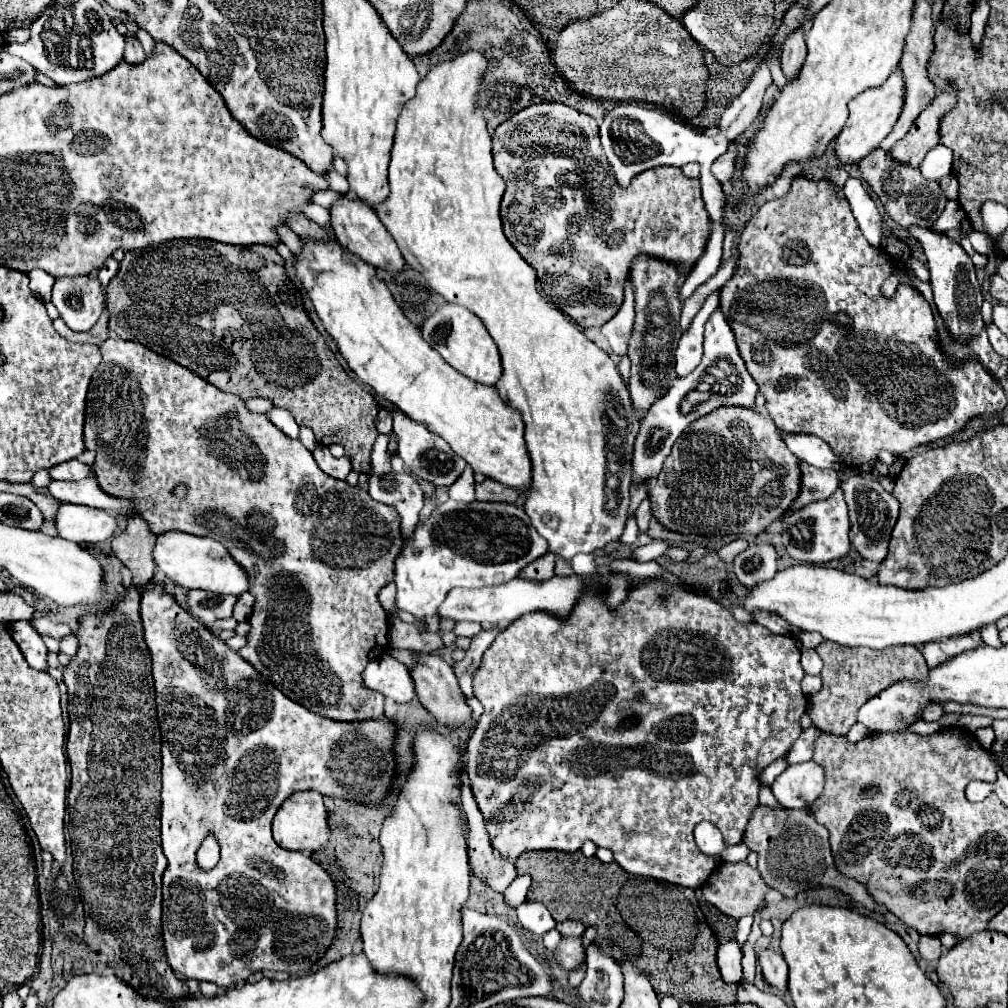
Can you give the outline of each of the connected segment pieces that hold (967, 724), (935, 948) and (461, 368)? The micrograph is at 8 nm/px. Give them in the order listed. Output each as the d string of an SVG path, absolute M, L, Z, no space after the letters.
M961 715L959 721L957 721L959 727L963 727L971 733L975 733L979 727L989 727L991 723L993 723L991 717L975 717L975 715Z
M923 935L919 939L919 953L929 963L935 963L941 957L941 953L943 953L943 945L941 945L939 937L937 935Z
M443 303L431 317L425 319L421 327L423 339L441 353L441 357L459 373L465 377L483 383L483 385L495 385L501 375L501 355L497 351L495 341L487 333L481 319L471 313L469 309L455 305L455 303Z

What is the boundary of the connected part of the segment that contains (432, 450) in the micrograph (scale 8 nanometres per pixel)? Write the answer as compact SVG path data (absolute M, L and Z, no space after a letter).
M391 409L391 417L393 417L393 433L397 437L397 455L403 459L405 469L415 475L417 479L425 479L433 485L453 485L457 481L457 477L463 473L465 469L465 461L455 455L455 451L435 433L431 433L425 425L415 423L413 419L409 419L405 413L401 413L399 409Z

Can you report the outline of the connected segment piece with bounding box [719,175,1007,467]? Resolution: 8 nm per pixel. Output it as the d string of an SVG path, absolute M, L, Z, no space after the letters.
M803 175L793 179L791 191L781 197L781 199L769 199L765 201L765 205L761 205L751 221L745 225L739 243L737 243L737 267L733 277L721 287L719 293L719 307L723 311L723 315L727 317L737 347L739 347L739 355L745 361L747 371L751 373L751 377L755 379L759 393L765 397L765 407L771 415L771 419L775 421L777 429L781 433L787 435L817 435L821 439L825 439L833 451L841 457L841 461L849 467L859 467L863 463L871 463L877 461L877 455L881 449L891 451L895 455L907 453L923 443L931 443L937 439L945 439L945 437L953 437L957 431L961 431L967 421L973 415L983 415L983 417L993 417L995 413L999 413L1005 405L1007 405L1007 397L1003 393L1003 387L997 387L995 379L989 375L989 371L979 363L979 361L967 361L961 365L947 361L947 357L939 351L937 347L937 333L935 333L935 321L933 321L933 313L929 303L925 301L925 297L907 285L899 285L897 293L893 297L883 297L881 295L881 285L885 283L885 279L891 275L891 271L895 269L895 263L891 261L891 257L883 251L883 249L875 249L867 243L867 239L863 237L849 201L839 199L835 189L827 183L827 181L809 181Z

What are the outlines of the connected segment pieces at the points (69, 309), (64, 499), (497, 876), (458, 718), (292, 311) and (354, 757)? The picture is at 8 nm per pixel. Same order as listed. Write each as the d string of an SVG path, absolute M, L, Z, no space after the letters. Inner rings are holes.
M89 275L57 277L51 303L73 331L89 331L103 313L105 289Z
M87 477L81 481L51 481L49 493L59 503L77 503L77 505L89 505L103 509L111 515L129 515L131 505L127 499L115 499L107 495L105 491L99 491L99 483L95 483L95 477Z
M463 769L463 787L461 787L461 807L469 821L469 863L471 871L493 891L503 893L507 885L517 877L515 865L499 859L495 851L491 851L487 831L483 829L483 817L479 815L479 807L469 789L467 771Z
M417 653L417 661L415 665L409 669L411 673L411 679L415 683L415 693L421 701L421 705L441 723L441 725L447 725L449 729L455 729L457 725L461 725L463 721L467 721L471 717L471 711L465 703L465 697L459 689L459 683L455 679L455 673L453 673L453 667L447 665L437 653L429 653L429 655L423 655L423 653Z
M175 239L159 247L127 251L117 275L107 285L109 331L173 359L243 401L251 397L271 399L277 407L291 411L299 425L311 427L319 445L341 443L353 459L353 469L367 473L371 447L379 435L375 429L377 401L339 365L305 309L291 303L287 283L291 281L285 275L283 259L271 245L239 247L203 239Z
M151 581L145 585L143 599L141 599L141 619L145 627L145 641L151 651L153 659L153 677L155 677L155 691L157 691L157 719L163 735L163 807L161 807L161 847L163 855L167 857L169 865L163 873L163 941L165 941L165 955L173 969L173 973L179 979L197 979L197 981L211 981L219 987L229 987L233 983L245 983L251 973L271 969L271 971L285 971L285 973L303 973L317 963L323 953L329 949L335 937L335 885L329 877L329 873L315 863L309 855L287 851L279 847L271 835L271 821L279 805L287 799L287 795L295 791L309 791L315 789L329 797L341 797L341 799L357 799L365 803L379 803L389 797L389 787L393 783L395 763L393 763L393 737L395 737L395 725L389 719L381 721L363 721L363 723L335 723L333 719L313 715L299 703L293 703L287 699L277 687L273 687L249 661L245 661L237 651L229 649L225 641L215 637L205 625L201 625L189 611L185 611L177 599L165 591L159 583ZM207 833L213 833L219 839L221 845L221 859L219 863L203 871L197 861L195 853L201 845L201 841L207 837Z

